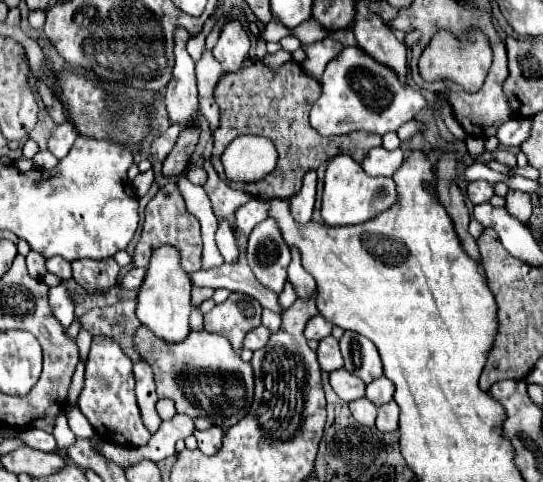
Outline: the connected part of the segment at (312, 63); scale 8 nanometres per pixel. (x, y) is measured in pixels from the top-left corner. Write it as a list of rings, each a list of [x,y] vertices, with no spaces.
[[[321,40],[309,46],[301,46],[305,50],[305,60],[301,62],[303,70],[315,78],[321,80],[325,66],[343,50],[343,44],[337,40]]]

